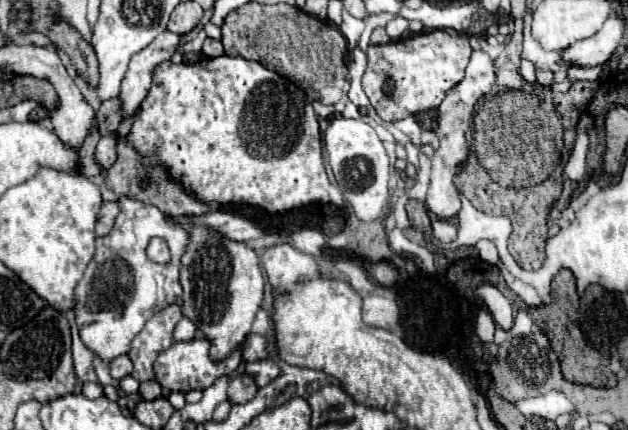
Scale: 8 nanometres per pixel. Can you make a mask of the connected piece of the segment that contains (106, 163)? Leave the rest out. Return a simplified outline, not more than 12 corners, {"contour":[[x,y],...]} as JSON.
{"contour":[[106,135],[96,147],[96,159],[104,169],[116,163],[116,137]]}

